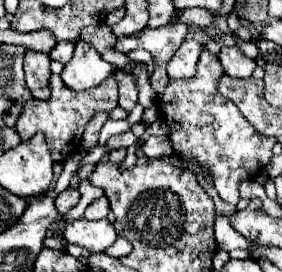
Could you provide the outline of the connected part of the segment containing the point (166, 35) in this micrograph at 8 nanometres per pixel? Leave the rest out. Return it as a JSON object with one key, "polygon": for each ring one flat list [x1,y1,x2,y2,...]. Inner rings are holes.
{"polygon":[[169,23,159,29,145,27,143,31,133,33,129,37,119,37,115,43,115,49,121,53,133,51,133,49,147,49,153,55,153,65,155,65,155,71,151,75,151,85,157,93,161,93,163,87,167,85,165,67,171,61,173,53,183,43,187,31,189,27,185,23]]}

